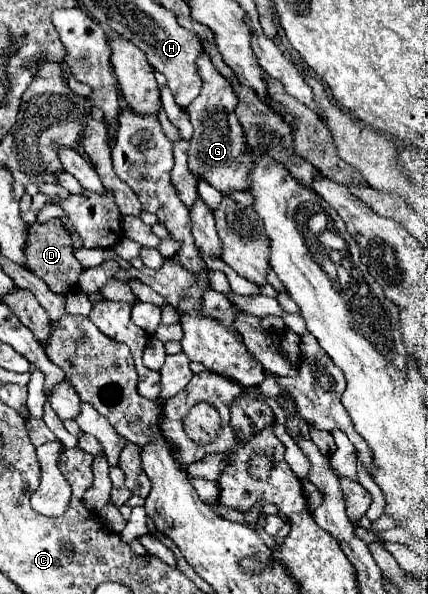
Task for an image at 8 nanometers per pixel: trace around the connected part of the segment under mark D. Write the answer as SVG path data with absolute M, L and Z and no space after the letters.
M46 221L34 223L28 227L28 249L24 249L26 265L32 273L36 273L54 293L68 293L76 289L78 277L84 271L82 263L74 257L70 237L62 229L60 221Z

